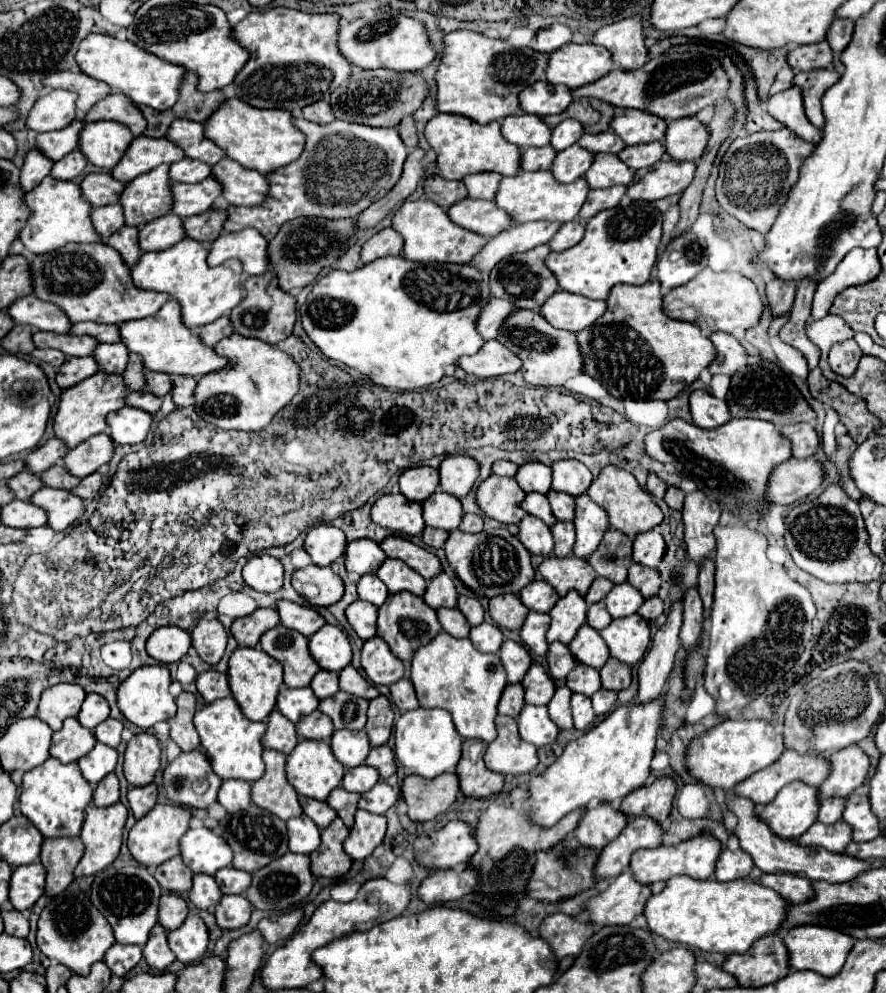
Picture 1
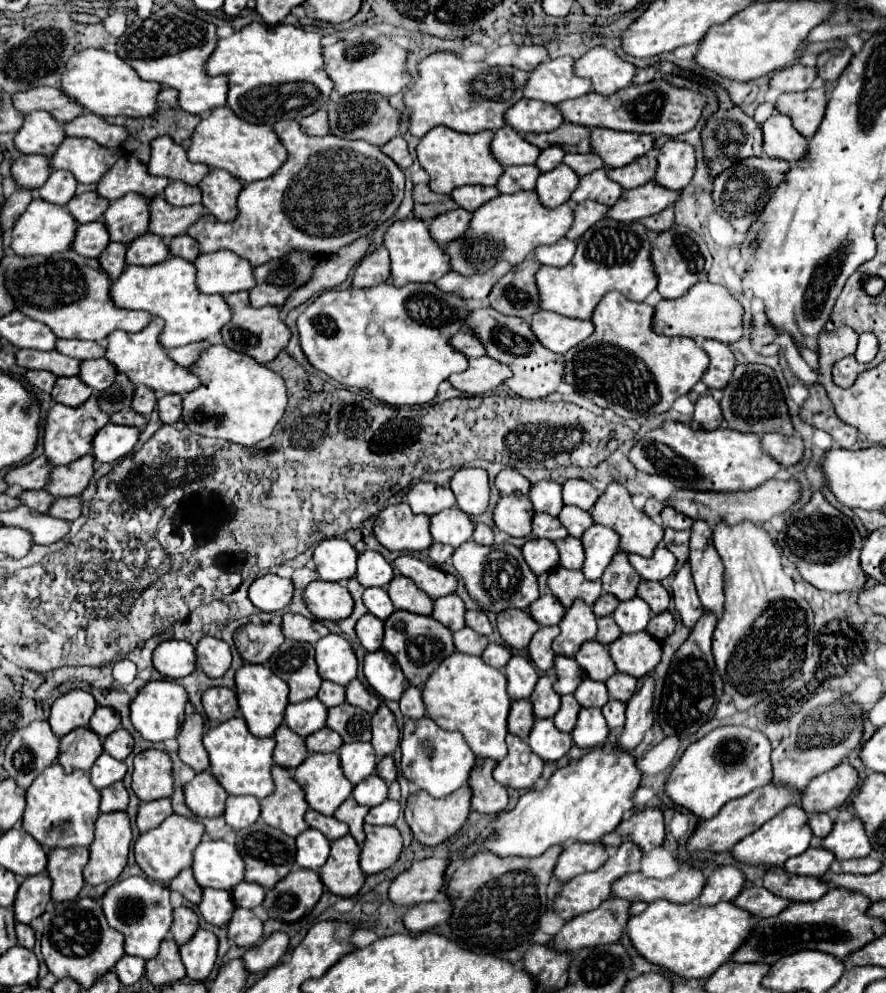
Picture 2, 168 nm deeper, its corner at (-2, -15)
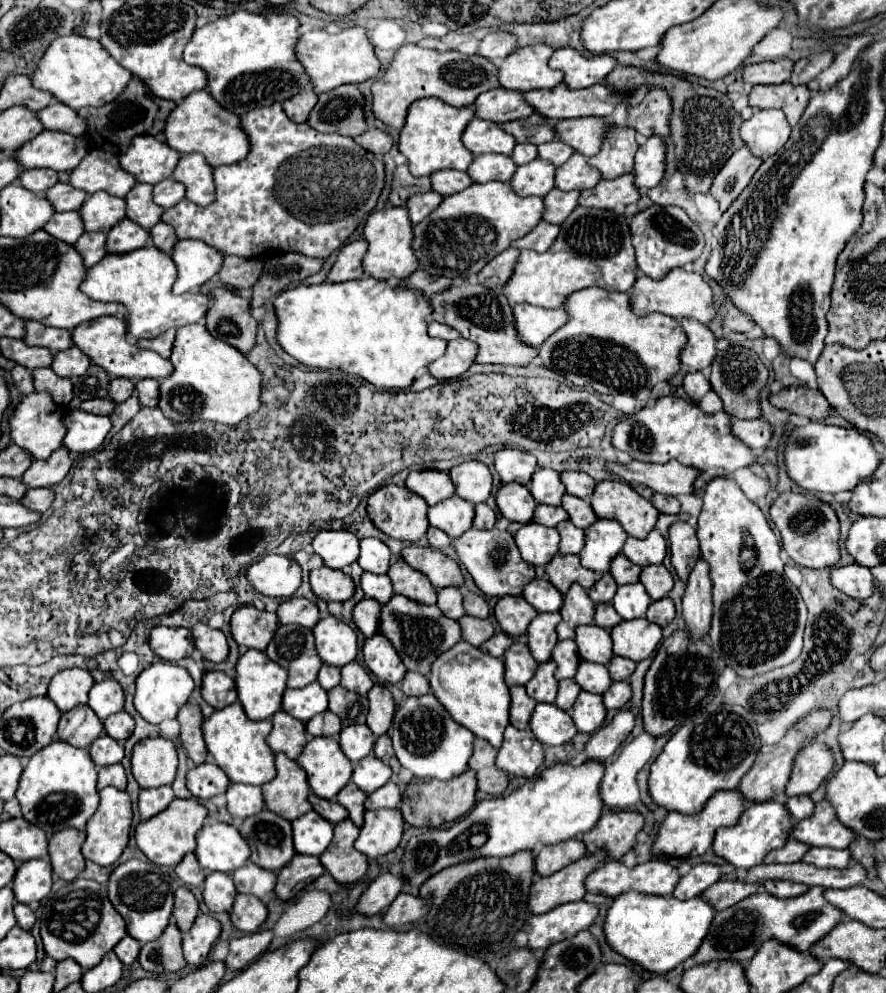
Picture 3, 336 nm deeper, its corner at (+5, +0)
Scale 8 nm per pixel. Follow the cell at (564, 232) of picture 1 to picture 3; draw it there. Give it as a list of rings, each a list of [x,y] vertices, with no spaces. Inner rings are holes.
[[[540,221],[528,235],[524,235],[522,239],[516,239],[512,243],[512,247],[516,247],[516,249],[532,249],[532,251],[544,253],[552,245],[552,241],[556,239],[558,231],[560,229],[556,225]]]

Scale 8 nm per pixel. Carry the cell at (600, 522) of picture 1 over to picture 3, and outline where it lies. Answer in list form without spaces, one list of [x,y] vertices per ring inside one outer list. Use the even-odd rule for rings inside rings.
[[[598,519],[586,529],[586,547],[580,553],[586,569],[608,573],[612,559],[622,551],[628,533],[614,519]]]

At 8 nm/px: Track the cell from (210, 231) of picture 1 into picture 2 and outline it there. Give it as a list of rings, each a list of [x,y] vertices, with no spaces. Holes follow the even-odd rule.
[[[181,234],[181,236],[175,236],[171,242],[169,242],[169,250],[173,256],[181,256],[189,262],[195,262],[199,258],[199,244],[195,244],[195,240],[191,240],[191,236],[187,234]]]

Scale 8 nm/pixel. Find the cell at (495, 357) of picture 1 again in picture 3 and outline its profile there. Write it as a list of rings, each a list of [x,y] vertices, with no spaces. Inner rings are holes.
[[[456,339],[448,343],[448,349],[442,357],[428,365],[428,373],[440,381],[454,381],[474,363],[476,345],[468,339]]]

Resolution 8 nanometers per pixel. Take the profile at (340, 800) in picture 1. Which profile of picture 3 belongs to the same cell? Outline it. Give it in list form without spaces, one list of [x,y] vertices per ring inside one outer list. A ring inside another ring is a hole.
[[[352,781],[336,795],[336,801],[340,805],[344,805],[350,813],[350,819],[354,821],[356,827],[360,827],[364,823],[364,801],[366,801],[366,793],[360,791]]]

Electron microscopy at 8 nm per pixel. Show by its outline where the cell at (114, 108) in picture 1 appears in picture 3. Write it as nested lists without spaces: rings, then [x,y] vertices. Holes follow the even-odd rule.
[[[52,103],[52,105],[44,107],[42,111],[36,113],[36,117],[40,117],[44,129],[48,129],[48,131],[62,131],[62,133],[70,133],[70,135],[84,135],[84,131],[86,131],[84,119],[78,117],[78,113],[74,109],[70,109],[68,105],[62,105],[62,103]]]

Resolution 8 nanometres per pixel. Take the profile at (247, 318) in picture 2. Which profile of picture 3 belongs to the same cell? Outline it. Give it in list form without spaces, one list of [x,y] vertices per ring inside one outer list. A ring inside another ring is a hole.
[[[208,281],[200,287],[200,293],[210,297],[206,313],[206,329],[212,337],[226,341],[228,345],[248,353],[256,343],[258,321],[248,313],[250,301],[230,287],[216,287],[216,281]]]

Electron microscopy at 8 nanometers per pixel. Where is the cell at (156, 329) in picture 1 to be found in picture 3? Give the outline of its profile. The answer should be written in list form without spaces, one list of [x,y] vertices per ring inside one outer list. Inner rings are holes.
[[[100,317],[94,321],[80,323],[76,329],[72,329],[72,343],[78,347],[84,355],[90,357],[92,365],[102,367],[110,377],[124,377],[124,379],[164,379],[168,373],[172,373],[172,365],[168,359],[162,359],[154,351],[138,349],[126,335],[126,321],[120,317]]]

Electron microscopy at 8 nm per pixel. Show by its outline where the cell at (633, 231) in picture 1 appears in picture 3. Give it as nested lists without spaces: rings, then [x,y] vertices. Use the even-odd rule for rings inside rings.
[[[576,207],[560,225],[560,233],[546,253],[520,251],[512,277],[504,285],[510,305],[528,303],[544,309],[564,305],[568,293],[600,287],[608,291],[630,291],[636,281],[636,257],[628,221],[606,209]]]

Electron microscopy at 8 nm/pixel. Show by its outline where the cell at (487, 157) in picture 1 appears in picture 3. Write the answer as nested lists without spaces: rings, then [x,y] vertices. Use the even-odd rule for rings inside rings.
[[[420,99],[414,101],[408,107],[406,123],[400,131],[398,137],[398,149],[400,153],[408,159],[410,173],[414,177],[428,175],[440,169],[456,169],[456,171],[466,171],[468,165],[472,163],[472,153],[464,149],[460,137],[466,125],[472,121],[474,109],[472,107],[452,107],[440,99]]]

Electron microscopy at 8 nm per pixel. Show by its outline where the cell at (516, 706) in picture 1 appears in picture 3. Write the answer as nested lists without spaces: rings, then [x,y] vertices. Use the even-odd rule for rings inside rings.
[[[510,687],[510,695],[512,695],[512,703],[510,703],[510,723],[516,729],[528,729],[532,711],[536,707],[536,701],[532,701],[532,697],[528,697],[524,687]]]

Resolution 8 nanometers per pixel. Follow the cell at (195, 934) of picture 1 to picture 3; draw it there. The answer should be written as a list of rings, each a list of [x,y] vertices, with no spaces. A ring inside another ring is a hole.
[[[200,913],[192,925],[192,929],[188,933],[184,933],[184,941],[182,941],[182,947],[184,947],[184,959],[188,965],[192,967],[200,967],[214,941],[220,937],[220,923],[212,917],[212,915],[206,915],[206,913]]]

